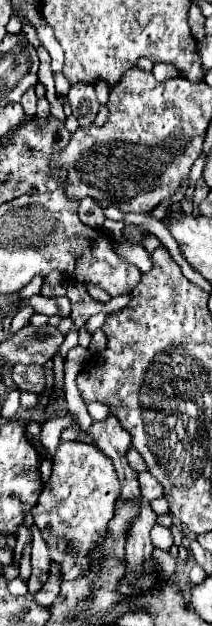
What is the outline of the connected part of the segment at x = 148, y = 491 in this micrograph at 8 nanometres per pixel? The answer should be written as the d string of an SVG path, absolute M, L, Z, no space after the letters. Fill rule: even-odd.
M149 472L139 474L139 484L141 484L141 496L149 498L149 502L155 498L163 498L163 490L161 490L159 482Z

